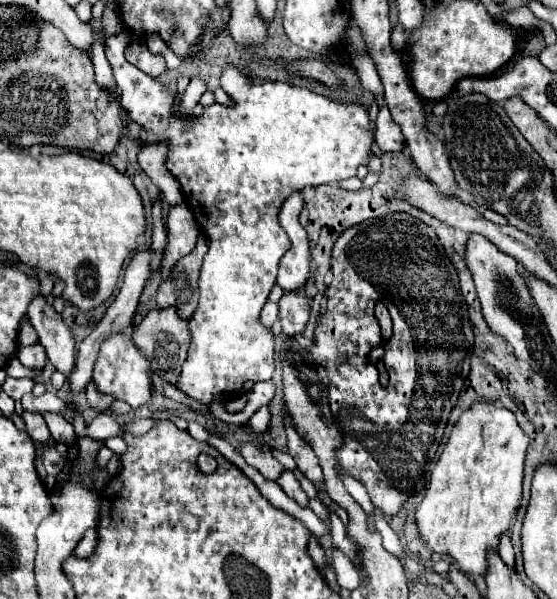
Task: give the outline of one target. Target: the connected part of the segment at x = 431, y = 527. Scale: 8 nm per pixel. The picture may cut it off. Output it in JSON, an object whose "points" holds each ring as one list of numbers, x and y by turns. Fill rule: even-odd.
{"points":[[477,401,467,411,463,411,459,421,453,425,453,431,449,435,449,441,445,443,439,463,431,473,427,493,415,511,417,527,431,551,453,557,461,571,465,571,471,579,485,573,487,549,497,549,501,533,509,531,513,523,513,517,521,503,521,483,525,469,523,463,527,447,529,437,523,433,515,415,509,409,499,409,491,401]]}

